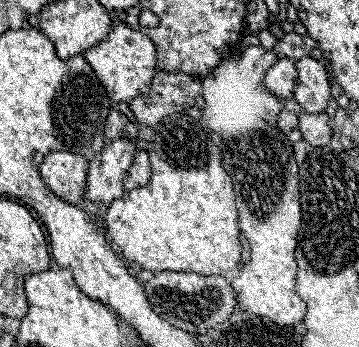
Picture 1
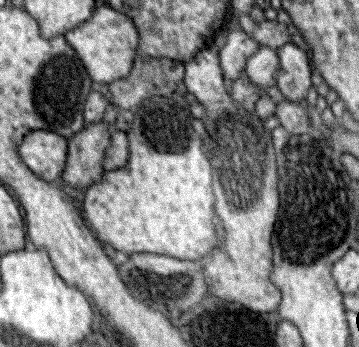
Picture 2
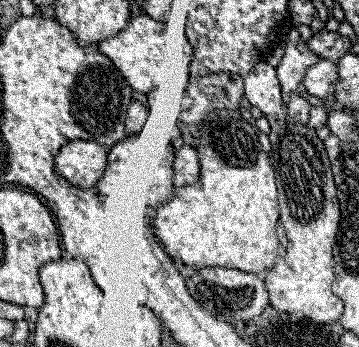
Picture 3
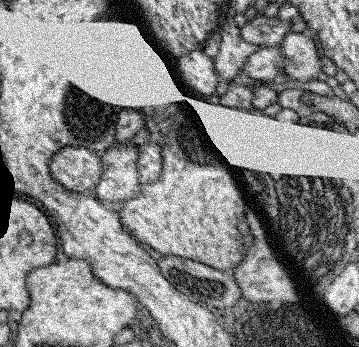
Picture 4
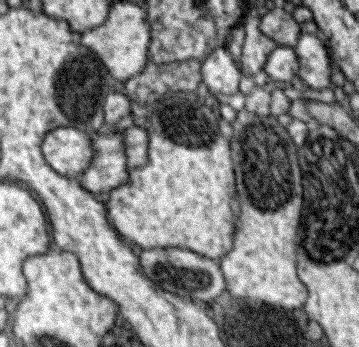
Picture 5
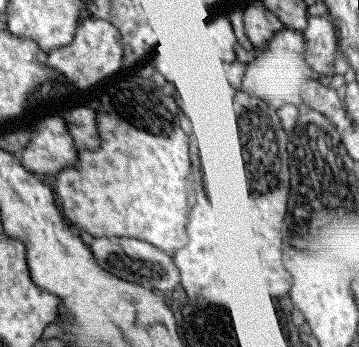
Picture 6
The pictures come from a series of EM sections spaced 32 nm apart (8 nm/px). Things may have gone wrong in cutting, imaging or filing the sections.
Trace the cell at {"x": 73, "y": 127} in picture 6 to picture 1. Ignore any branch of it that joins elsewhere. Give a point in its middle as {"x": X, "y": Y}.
{"x": 140, "y": 174}

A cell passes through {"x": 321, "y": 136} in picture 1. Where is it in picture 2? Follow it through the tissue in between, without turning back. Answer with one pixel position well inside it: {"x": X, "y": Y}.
{"x": 292, "y": 116}

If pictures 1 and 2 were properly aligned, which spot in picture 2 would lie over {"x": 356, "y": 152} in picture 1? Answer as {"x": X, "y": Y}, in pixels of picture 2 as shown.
{"x": 335, "y": 141}

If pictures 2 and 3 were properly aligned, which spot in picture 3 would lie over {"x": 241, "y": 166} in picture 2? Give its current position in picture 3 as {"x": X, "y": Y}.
{"x": 301, "y": 176}

